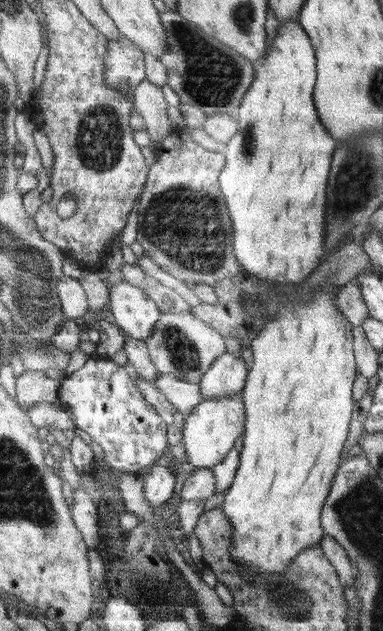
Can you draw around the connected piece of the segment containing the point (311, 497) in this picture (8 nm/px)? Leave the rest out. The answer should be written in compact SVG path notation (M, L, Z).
M329 281L319 282L323 289L317 291L308 303L283 303L277 314L268 320L260 333L250 340L249 348L252 352L251 367L249 367L248 382L245 385L242 397L246 410L246 431L244 432L243 447L240 450L240 465L233 481L227 490L222 504L222 509L229 517L234 528L233 544L231 547L232 559L238 564L245 581L255 577L255 572L273 573L281 575L290 566L293 558L296 558L302 550L318 546L324 535L320 525L320 510L325 502L325 497L330 491L330 486L339 464L339 454L343 448L343 442L347 438L347 425L351 416L351 408L355 401L352 399L352 382L355 380L356 364L352 353L352 326L347 322L344 314L334 305L333 285Z

